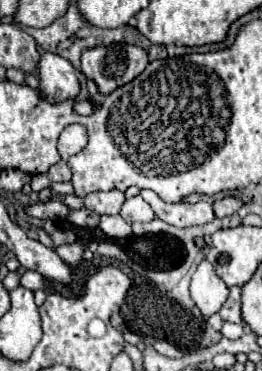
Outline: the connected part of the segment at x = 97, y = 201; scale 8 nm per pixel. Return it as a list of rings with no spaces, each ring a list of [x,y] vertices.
[[[98,191],[98,193],[90,193],[83,198],[84,205],[98,213],[98,215],[118,215],[120,213],[120,207],[124,205],[126,197],[122,191]]]

